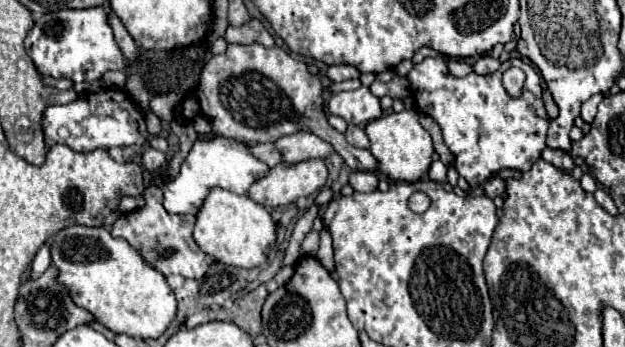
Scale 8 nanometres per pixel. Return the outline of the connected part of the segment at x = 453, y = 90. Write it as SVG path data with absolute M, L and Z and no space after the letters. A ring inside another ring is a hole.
M437 55L415 65L407 79L415 109L439 123L443 141L455 157L453 167L471 187L483 185L501 169L517 169L521 173L529 171L547 147L545 137L549 117L541 99L541 77L533 65L523 63L521 59L505 61L501 69L491 75L469 73L465 77L453 77L445 69L445 57ZM511 65L521 67L527 75L521 97L511 97L501 83L503 71Z

